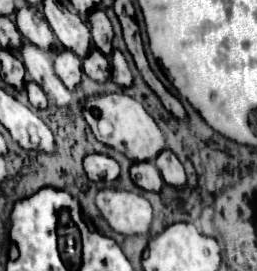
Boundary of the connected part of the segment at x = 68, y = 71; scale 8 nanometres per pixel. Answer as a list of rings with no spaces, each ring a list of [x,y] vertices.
[[[57,49],[55,51],[55,71],[57,71],[57,77],[65,83],[65,87],[75,91],[83,77],[83,63],[71,51]]]

